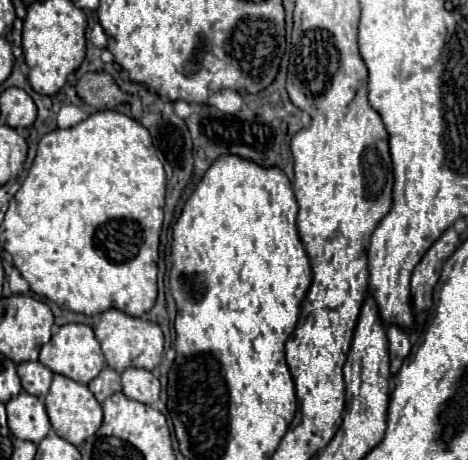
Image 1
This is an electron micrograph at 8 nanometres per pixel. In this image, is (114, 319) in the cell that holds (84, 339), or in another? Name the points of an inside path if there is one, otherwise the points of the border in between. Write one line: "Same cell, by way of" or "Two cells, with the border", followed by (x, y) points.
Two cells, with the border (94, 327), (94, 334), (97, 338), (97, 341), (99, 341), (99, 345), (101, 345), (103, 355), (105, 356), (106, 366)

